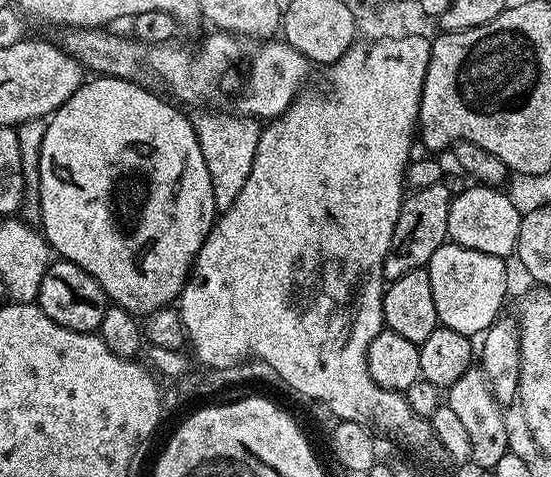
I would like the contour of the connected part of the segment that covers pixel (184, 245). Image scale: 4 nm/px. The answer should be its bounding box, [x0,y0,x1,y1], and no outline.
[37,77,217,317]

